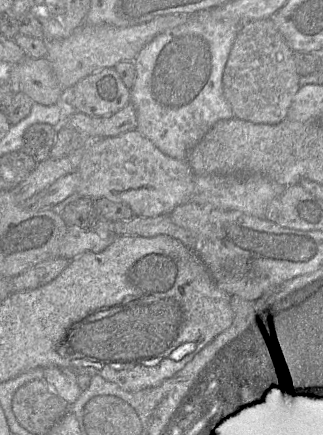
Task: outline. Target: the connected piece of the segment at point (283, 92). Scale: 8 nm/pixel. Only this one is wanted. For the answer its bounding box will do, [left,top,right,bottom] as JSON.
[223,18,299,124]

